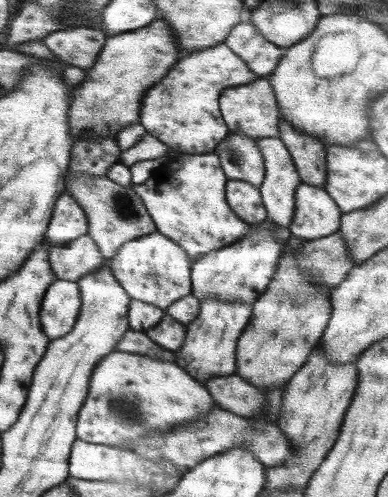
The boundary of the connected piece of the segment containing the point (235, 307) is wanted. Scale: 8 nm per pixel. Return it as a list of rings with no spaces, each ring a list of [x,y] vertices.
[[[202,300],[200,314],[186,325],[185,344],[178,348],[174,362],[181,365],[194,379],[206,384],[210,377],[232,375],[236,370],[236,348],[246,324],[250,322],[253,306],[242,302]]]

